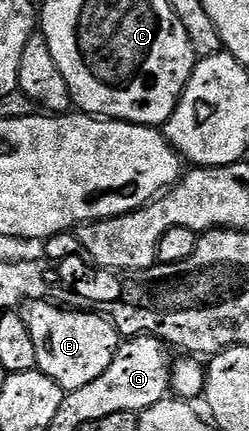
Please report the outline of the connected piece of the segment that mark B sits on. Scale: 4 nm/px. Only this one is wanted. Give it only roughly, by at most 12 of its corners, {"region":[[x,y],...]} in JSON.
{"region":[[47,299],[23,305],[37,369],[65,392],[110,366],[108,317]]}

